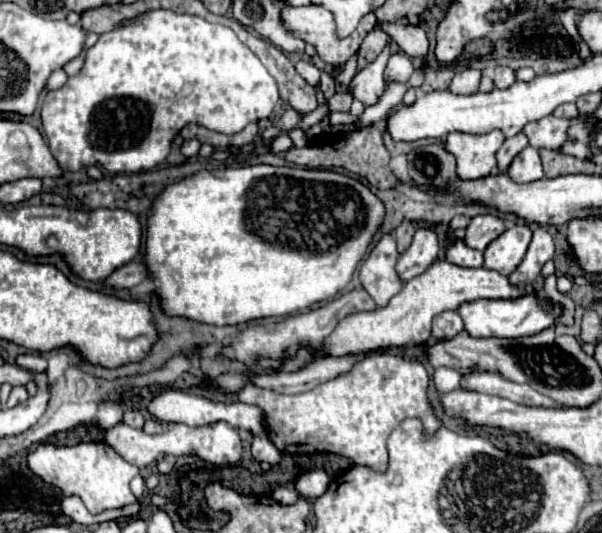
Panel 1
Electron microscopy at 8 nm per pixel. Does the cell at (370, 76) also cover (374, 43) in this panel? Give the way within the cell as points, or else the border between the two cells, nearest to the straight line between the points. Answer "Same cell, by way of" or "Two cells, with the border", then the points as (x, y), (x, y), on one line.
Two cells, with the border (358, 70), (364, 69), (369, 63), (372, 63), (386, 49), (386, 46), (390, 45)

